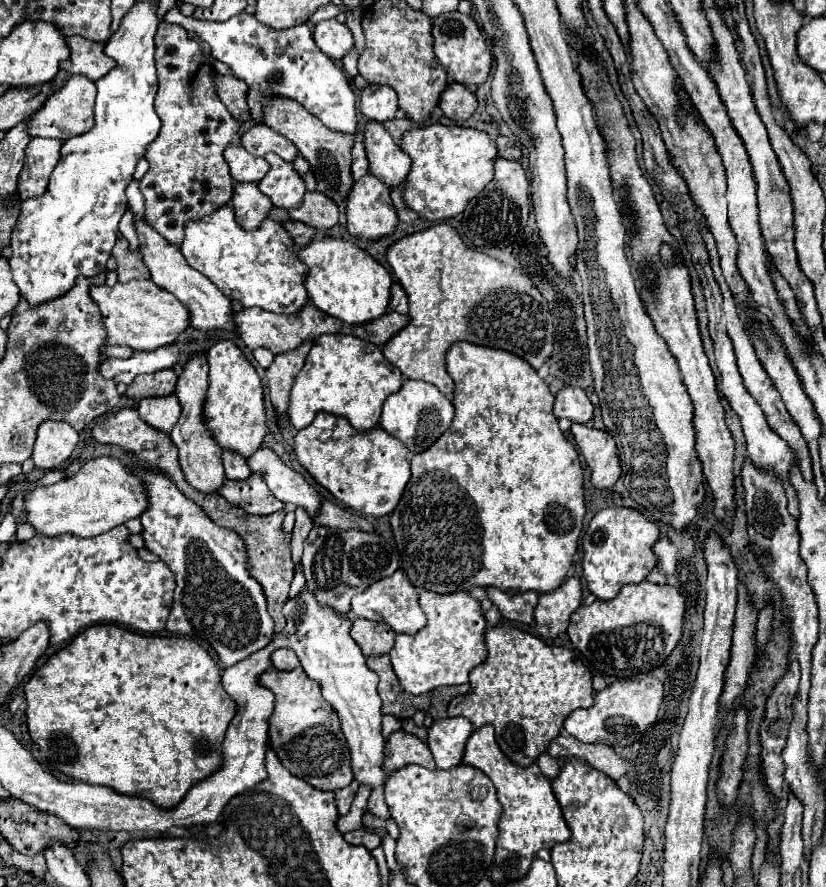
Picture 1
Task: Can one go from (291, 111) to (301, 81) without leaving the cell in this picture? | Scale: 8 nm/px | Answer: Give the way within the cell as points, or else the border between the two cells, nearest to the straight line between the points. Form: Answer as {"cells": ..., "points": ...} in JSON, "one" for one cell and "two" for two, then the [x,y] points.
{"cells":"two","points":[[264,123],[262,99],[265,96],[277,95],[301,103],[313,116],[321,120],[327,128],[353,135]]}

